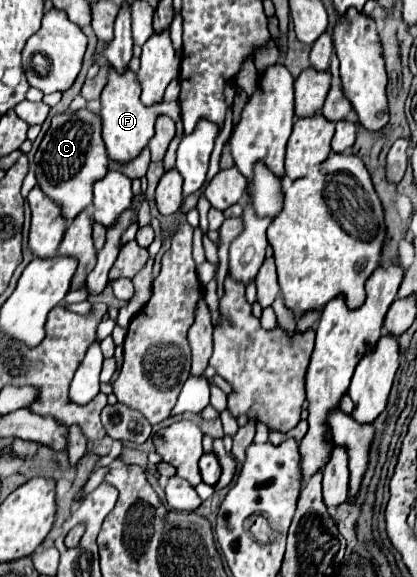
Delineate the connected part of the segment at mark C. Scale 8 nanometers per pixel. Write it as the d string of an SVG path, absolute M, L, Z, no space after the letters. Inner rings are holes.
M90 110L64 112L52 118L52 124L36 152L36 180L42 192L50 196L60 208L62 216L70 222L82 210L90 206L92 200L92 182L106 176L108 172L108 154L100 136L100 116Z

